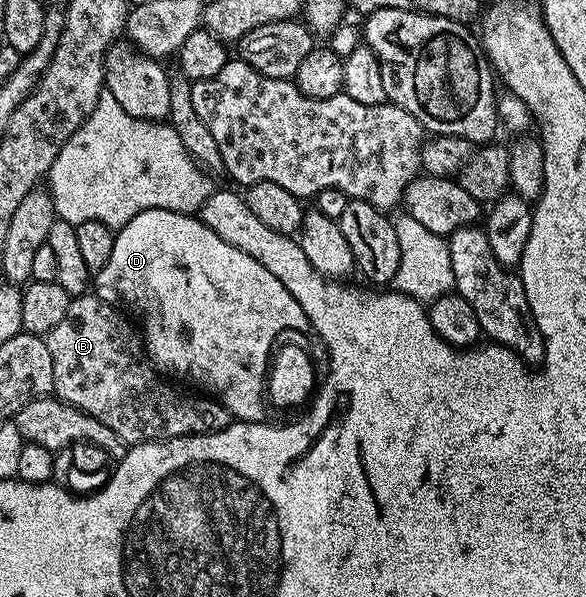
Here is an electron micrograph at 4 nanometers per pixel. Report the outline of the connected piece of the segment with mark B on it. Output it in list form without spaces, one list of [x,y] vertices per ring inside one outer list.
[[[94,292],[72,297],[65,319],[53,327],[45,340],[49,355],[53,355],[54,396],[105,423],[105,427],[128,446],[140,445],[143,441],[192,437],[194,433],[216,433],[232,424],[231,413],[220,401],[210,395],[174,389],[167,382],[170,380],[160,376],[146,359],[140,360],[139,377],[130,381],[127,376],[143,349],[140,330],[126,312],[96,297]]]

